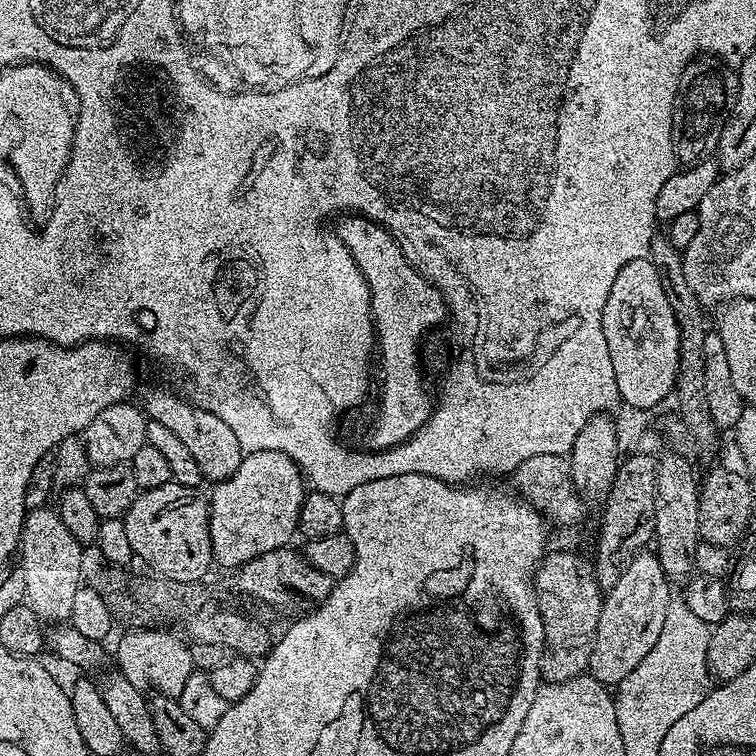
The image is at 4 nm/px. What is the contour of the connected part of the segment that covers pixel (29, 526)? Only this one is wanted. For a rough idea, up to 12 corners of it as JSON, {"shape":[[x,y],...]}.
{"shape":[[51,507],[31,509],[18,562],[41,621],[67,622],[82,545]]}

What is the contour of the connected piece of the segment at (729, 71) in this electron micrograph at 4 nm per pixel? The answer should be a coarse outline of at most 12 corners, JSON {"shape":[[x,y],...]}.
{"shape":[[711,54],[682,70],[672,111],[681,165],[715,153],[737,69]]}

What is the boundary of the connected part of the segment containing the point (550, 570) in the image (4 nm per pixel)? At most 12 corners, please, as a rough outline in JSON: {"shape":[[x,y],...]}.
{"shape":[[545,555],[540,678],[585,675],[604,596],[593,565]]}

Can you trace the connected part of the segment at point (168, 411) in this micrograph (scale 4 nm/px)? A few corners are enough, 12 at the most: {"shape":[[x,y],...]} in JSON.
{"shape":[[148,384],[138,407],[182,443],[205,481],[245,451],[218,414]]}

